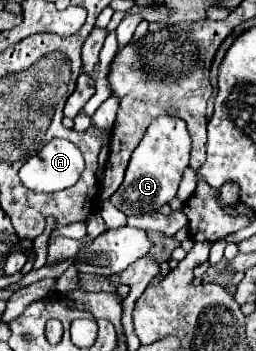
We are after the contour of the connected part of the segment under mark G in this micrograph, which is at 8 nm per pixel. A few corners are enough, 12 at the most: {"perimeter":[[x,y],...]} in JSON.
{"perimeter":[[157,117],[109,201],[125,215],[177,195],[191,137]]}

